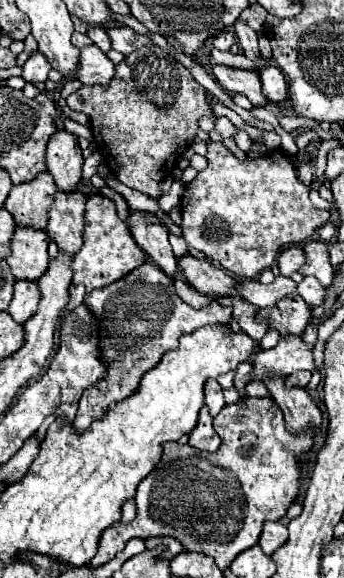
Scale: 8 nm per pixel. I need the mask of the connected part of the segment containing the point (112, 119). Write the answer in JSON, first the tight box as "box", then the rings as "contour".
{"box":[67,47,215,197],"contour":[[[153,47],[153,51],[143,49],[139,53],[131,53],[117,67],[113,81],[107,87],[89,87],[83,85],[77,93],[67,97],[67,105],[73,111],[83,111],[91,117],[91,131],[97,143],[97,151],[103,157],[103,163],[109,171],[127,187],[137,189],[149,197],[161,195],[161,181],[171,175],[179,157],[189,149],[197,135],[197,123],[203,117],[215,117],[211,103],[207,103],[207,91],[193,79],[187,67],[173,59],[171,53],[161,47]]]}

